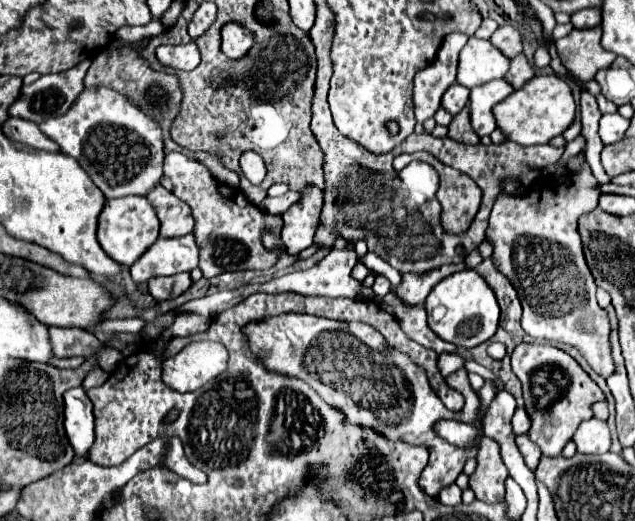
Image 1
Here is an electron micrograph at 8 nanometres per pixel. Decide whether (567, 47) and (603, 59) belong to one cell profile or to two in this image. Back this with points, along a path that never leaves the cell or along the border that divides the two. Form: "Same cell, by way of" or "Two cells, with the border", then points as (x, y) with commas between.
Same cell, by way of (583, 51)

